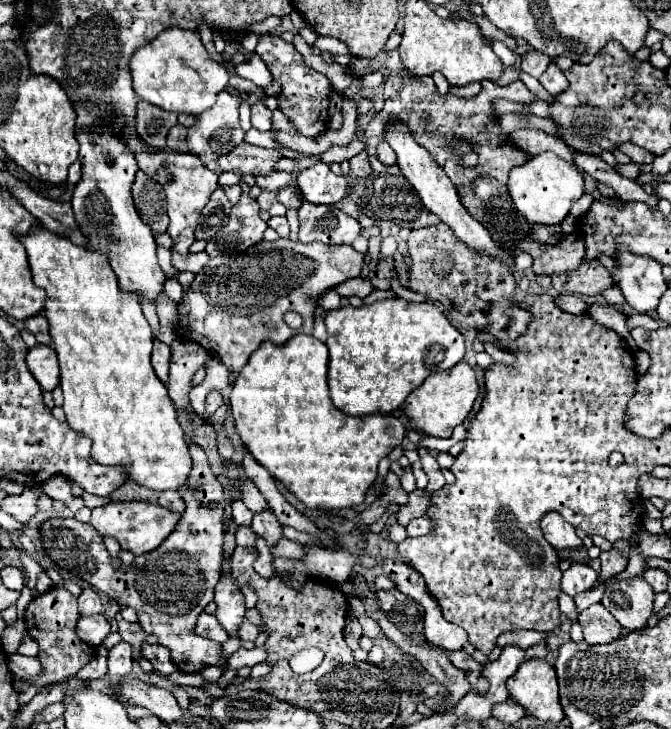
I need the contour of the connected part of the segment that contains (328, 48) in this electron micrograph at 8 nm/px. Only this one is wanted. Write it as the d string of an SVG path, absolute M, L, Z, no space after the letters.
M318 36L314 42L314 48L318 48L320 52L332 52L332 54L348 54L348 48L336 40L336 38L326 38L326 36Z

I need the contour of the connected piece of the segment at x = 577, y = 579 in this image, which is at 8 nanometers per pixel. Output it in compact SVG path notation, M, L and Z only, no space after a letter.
M572 562L570 568L562 574L562 582L560 588L568 594L568 596L576 596L580 592L590 590L596 584L598 572L594 568L590 568L588 564L578 564Z

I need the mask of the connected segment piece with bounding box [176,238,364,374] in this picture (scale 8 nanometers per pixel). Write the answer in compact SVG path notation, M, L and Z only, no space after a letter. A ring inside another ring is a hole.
M278 238L274 242L260 240L252 248L236 254L236 256L216 256L210 258L208 264L196 274L190 288L184 292L182 300L178 302L178 336L192 340L204 346L208 352L216 354L218 360L232 372L238 374L242 366L248 362L250 354L262 340L272 340L274 344L284 344L298 332L312 334L314 310L318 306L318 298L328 288L336 288L350 278L360 276L364 264L364 256L356 252L352 246L328 246L328 244L304 244L300 240ZM294 310L302 316L304 324L300 330L292 330L284 322L284 314Z

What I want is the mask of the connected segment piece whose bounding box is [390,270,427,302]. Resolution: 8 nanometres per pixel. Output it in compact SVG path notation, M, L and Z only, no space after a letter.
M392 270L392 284L390 284L390 288L396 292L398 298L404 298L404 300L410 300L410 302L427 301L427 298L424 298L424 295L412 292L408 286L402 286L402 284L400 284L400 278L398 278L398 274L396 274L396 270Z

